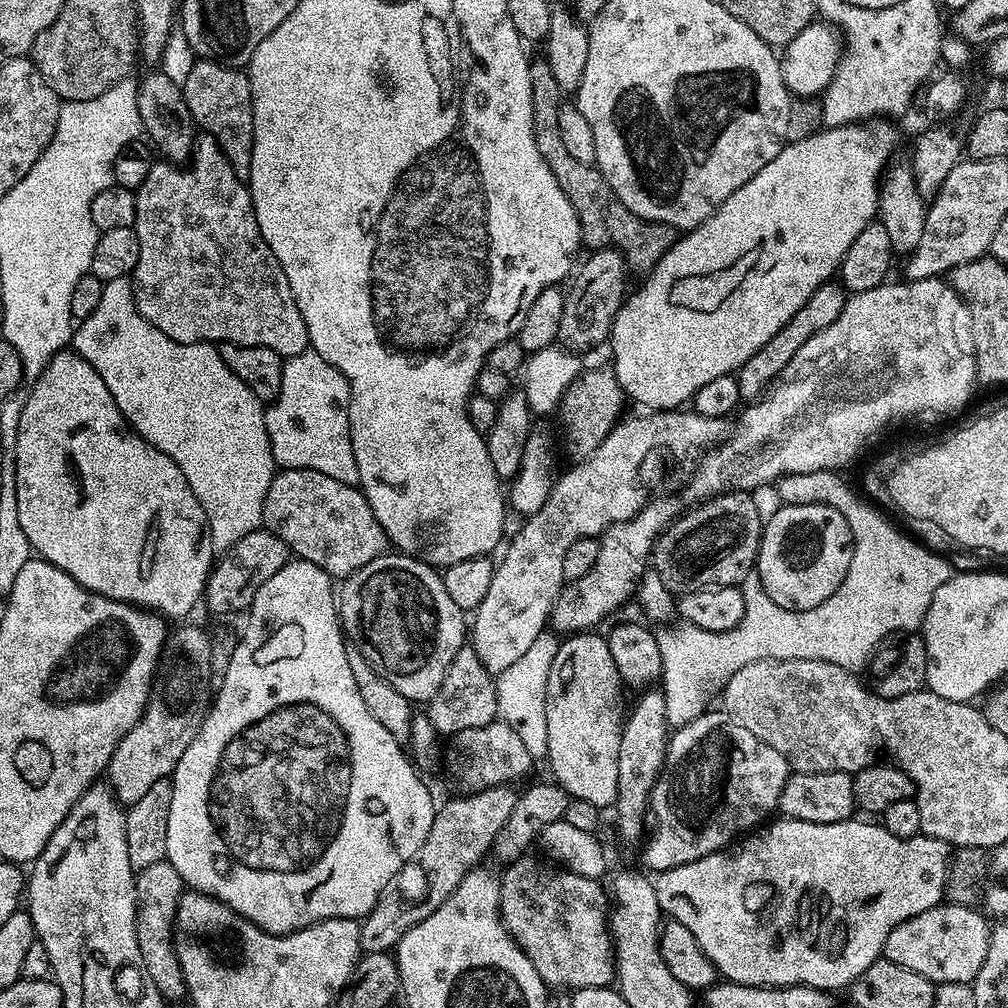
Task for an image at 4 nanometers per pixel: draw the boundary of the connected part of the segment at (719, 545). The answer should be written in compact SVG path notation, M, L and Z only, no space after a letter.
M722 492L710 496L692 506L689 512L688 509L681 511L664 529L663 534L656 539L650 564L673 594L703 588L730 588L743 584L744 579L755 569L756 555L760 553L762 516L760 520L760 508L756 505L756 498L747 492Z

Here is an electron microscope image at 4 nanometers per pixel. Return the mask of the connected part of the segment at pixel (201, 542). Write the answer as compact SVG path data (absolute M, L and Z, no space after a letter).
M75 350L57 352L56 356L44 367L44 373L31 385L32 393L23 397L24 409L18 422L16 431L16 497L18 498L18 522L22 522L22 534L30 538L33 553L41 560L49 560L58 570L66 570L74 582L78 582L86 590L102 594L111 600L121 600L127 604L137 605L145 610L151 610L165 618L184 616L197 603L201 603L204 587L208 584L208 574L214 567L214 549L208 539L204 511L194 498L194 490L190 490L190 482L150 442L142 439L137 432L128 425L128 419L121 414L110 390L106 390L106 382Z

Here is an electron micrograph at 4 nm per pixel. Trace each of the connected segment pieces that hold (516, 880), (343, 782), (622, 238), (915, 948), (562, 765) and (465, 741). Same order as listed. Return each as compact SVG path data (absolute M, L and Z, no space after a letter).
M525 854L511 861L502 872L500 881L500 917L504 929L511 934L526 958L534 962L534 970L552 990L577 988L606 988L616 978L616 957L610 935L610 896L600 880L591 880L582 874L567 872L552 862L535 860Z
M289 559L288 564L282 566L282 570L278 570L278 574L274 574L274 578L270 578L270 582L263 584L258 590L258 594L254 594L252 607L247 609L246 612L247 616L248 625L245 626L244 632L242 630L239 633L234 656L230 661L229 669L226 670L224 680L215 689L214 699L211 701L208 714L205 716L198 734L190 742L190 746L186 746L186 754L182 754L176 771L170 777L172 797L170 798L170 818L166 826L166 850L168 851L166 859L169 864L174 866L174 870L178 870L178 874L184 879L185 885L191 891L213 896L216 900L220 900L226 906L234 909L242 918L256 924L264 932L273 932L275 936L286 936L289 932L297 932L323 920L359 921L372 909L374 902L378 902L378 898L386 892L387 884L403 870L404 863L407 860L415 861L417 859L422 842L426 842L426 834L430 834L430 826L434 822L437 805L432 804L432 796L428 793L427 786L420 781L420 778L422 778L421 773L410 759L409 753L402 747L401 741L394 739L390 734L390 730L386 730L386 726L382 726L382 722L377 722L374 719L374 714L370 714L370 710L366 710L366 702L362 702L362 694L358 694L358 682L354 682L354 674L351 672L350 662L346 658L346 650L349 645L346 643L344 629L338 615L338 596L334 591L334 580L333 577L326 574L326 570L322 570L317 564L309 560Z
M533 59L530 63L530 82L532 83L532 121L534 122L534 142L538 142L538 154L550 166L550 170L558 178L558 186L570 198L580 223L580 239L589 249L614 248L624 258L625 265L636 272L651 273L656 263L664 257L666 250L674 246L678 239L677 229L669 224L658 224L654 220L644 220L634 214L621 200L616 198L614 190L606 182L600 169L578 162L578 158L570 158L566 154L566 142L562 142L562 134L558 126L558 114L562 103L562 93L558 86L558 78L550 74L547 59Z
M941 902L936 907L902 922L897 928L890 930L883 959L898 966L906 966L906 970L922 974L922 978L931 980L937 986L950 982L971 984L976 979L978 970L982 970L982 962L986 962L990 931L985 913L980 910L975 912L976 910L975 907L964 904Z
M589 630L569 635L561 643L558 654L554 654L554 666L550 666L550 678L546 682L546 764L552 767L551 779L571 799L594 802L596 808L607 810L615 805L618 794L618 746L626 719L626 688L618 674L618 666L614 666L614 658L610 658L607 639L596 634Z
M499 718L481 728L462 730L447 744L448 749L446 746L442 752L442 764L444 768L448 767L448 776L456 783L455 791L460 794L482 792L496 784L515 785L515 780L522 779L534 767L530 750L526 750L522 738Z

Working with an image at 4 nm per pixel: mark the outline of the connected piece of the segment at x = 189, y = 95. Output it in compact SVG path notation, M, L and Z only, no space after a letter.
M197 59L192 65L190 75L182 86L184 101L190 110L197 129L213 136L220 149L226 154L230 166L242 178L247 177L252 157L252 87L247 71L219 64L217 60Z

